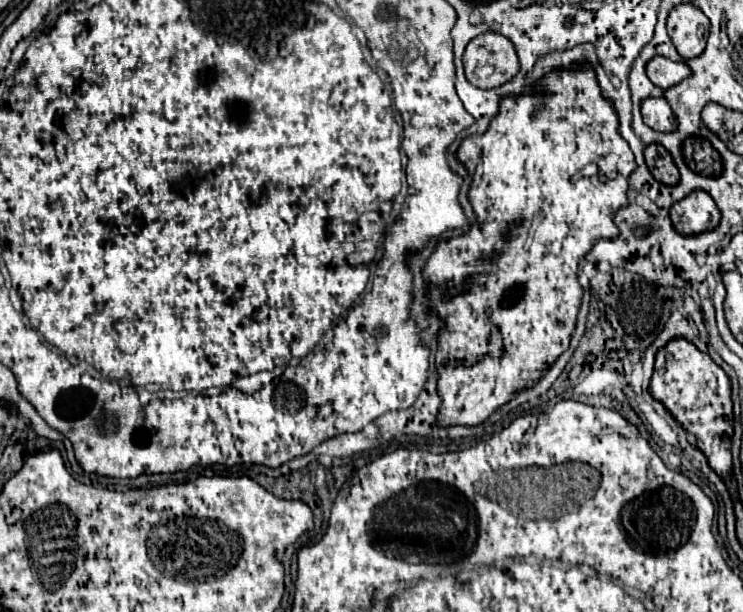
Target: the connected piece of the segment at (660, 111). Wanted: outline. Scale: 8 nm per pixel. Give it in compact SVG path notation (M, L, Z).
M650 97L646 101L642 101L642 117L644 117L644 123L648 127L652 127L654 131L660 131L660 133L674 133L676 131L676 119L674 119L674 113L668 105L668 101L664 97Z

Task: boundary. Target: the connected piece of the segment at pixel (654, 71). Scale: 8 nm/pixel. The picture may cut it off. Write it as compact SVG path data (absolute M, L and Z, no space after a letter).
M654 57L646 65L646 73L656 87L670 89L670 87L678 85L682 79L690 77L692 69L686 63L680 63L680 61L672 61L672 59L666 59L666 57Z

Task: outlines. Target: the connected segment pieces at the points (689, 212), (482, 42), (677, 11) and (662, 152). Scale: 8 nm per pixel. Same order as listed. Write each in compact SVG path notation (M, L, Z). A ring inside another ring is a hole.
M694 191L690 197L678 201L670 209L670 217L674 229L684 237L714 231L720 225L720 211L704 191Z
M486 31L468 43L464 51L464 69L472 85L482 89L498 87L518 73L518 57L510 39Z
M692 3L676 5L668 15L668 35L682 59L698 57L704 51L708 29L710 29L708 17ZM700 27L704 29L704 35L698 35Z
M658 143L648 145L644 149L644 157L646 157L646 165L648 165L650 173L654 175L654 179L658 183L662 183L666 187L674 187L680 183L680 173L676 169L670 153L662 145L658 145Z

